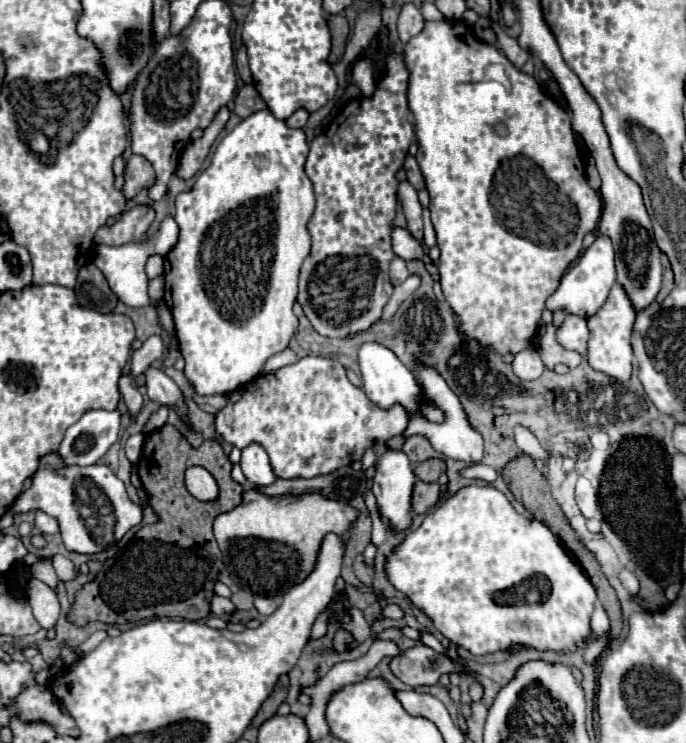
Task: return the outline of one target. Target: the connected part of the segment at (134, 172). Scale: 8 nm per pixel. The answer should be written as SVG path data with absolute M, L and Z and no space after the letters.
M128 160L126 186L124 186L124 194L126 196L138 194L142 188L148 188L152 182L154 182L154 172L152 172L152 164L150 162L146 162L146 166L140 166L140 162Z

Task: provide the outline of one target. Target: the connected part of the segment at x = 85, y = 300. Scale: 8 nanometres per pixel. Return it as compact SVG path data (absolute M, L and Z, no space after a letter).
M86 264L80 270L78 284L76 284L74 292L76 292L76 298L82 306L92 308L92 310L102 312L102 314L112 312L116 302L118 302L114 292L108 288L102 270L96 268L96 264Z

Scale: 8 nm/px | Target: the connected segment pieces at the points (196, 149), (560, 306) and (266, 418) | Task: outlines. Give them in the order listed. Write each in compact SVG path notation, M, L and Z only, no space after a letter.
M224 106L224 108L216 114L214 122L204 130L202 138L200 138L200 140L192 140L192 142L186 146L186 150L184 150L182 156L180 156L180 164L178 164L178 172L176 172L180 178L188 180L188 178L192 178L192 176L202 168L202 164L204 164L208 152L210 152L210 146L214 144L216 136L218 136L218 134L222 132L222 128L226 126L228 118L230 118L230 112L228 112L228 108Z
M596 236L594 244L590 248L586 248L584 254L570 266L570 270L562 278L558 290L548 298L546 306L552 312L564 310L564 312L574 314L574 316L582 316L582 318L588 316L590 318L604 306L614 282L616 282L616 270L614 270L612 242L606 236Z
M304 356L296 364L284 366L274 374L254 378L250 384L240 386L228 398L228 404L214 416L216 434L236 448L246 448L258 442L270 456L272 470L278 478L316 478L318 474L332 474L342 466L350 466L362 458L362 454L374 448L378 442L386 442L392 436L400 436L408 426L408 416L402 406L382 410L374 406L362 388L354 386L342 364L324 356Z

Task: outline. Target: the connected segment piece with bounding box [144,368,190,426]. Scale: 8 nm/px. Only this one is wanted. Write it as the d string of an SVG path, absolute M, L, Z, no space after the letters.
M148 368L144 374L146 374L146 388L148 388L150 400L160 402L162 406L168 406L168 408L176 410L178 418L190 426L188 406L186 406L186 400L182 396L180 388L176 386L176 382L172 378L168 378L158 368Z

